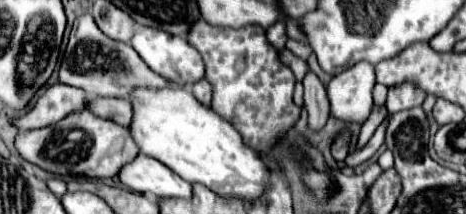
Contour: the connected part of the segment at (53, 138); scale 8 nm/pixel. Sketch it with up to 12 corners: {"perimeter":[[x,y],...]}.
{"perimeter":[[90,111],[20,133],[26,161],[60,177],[116,177],[138,157],[128,127]]}

